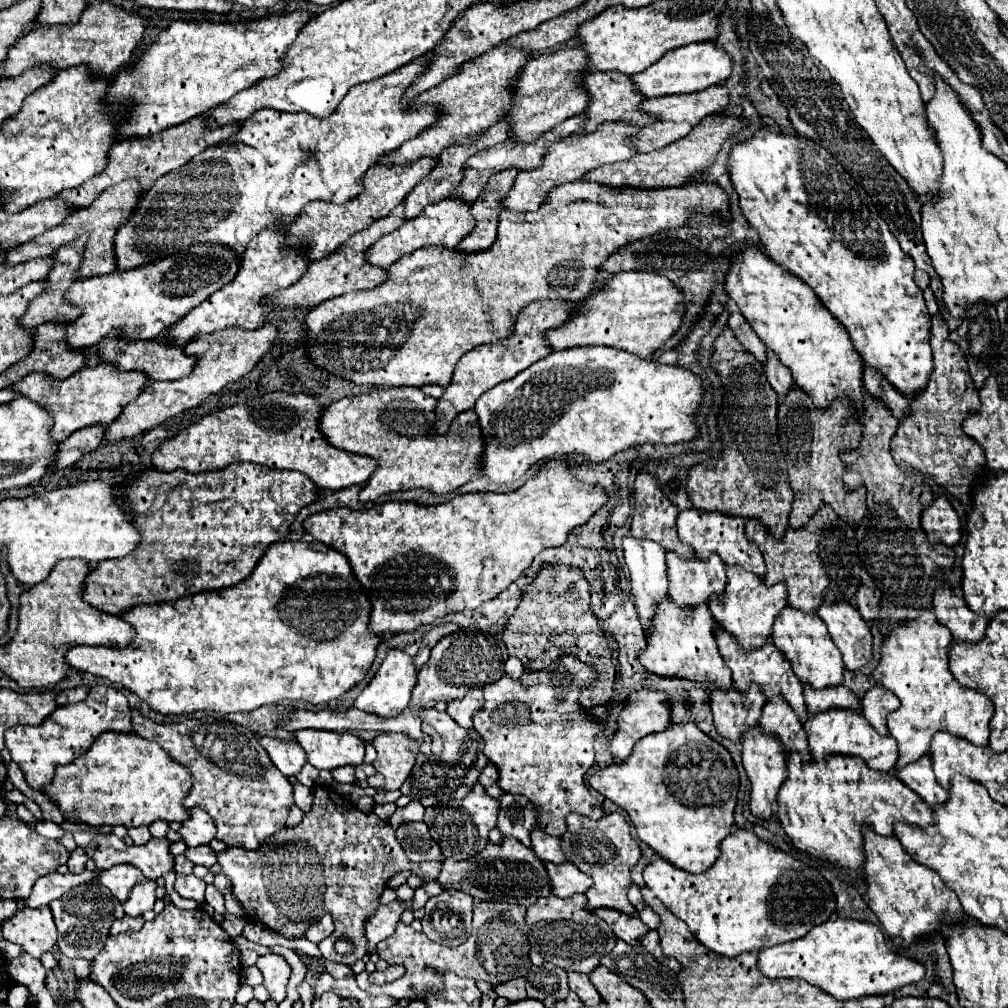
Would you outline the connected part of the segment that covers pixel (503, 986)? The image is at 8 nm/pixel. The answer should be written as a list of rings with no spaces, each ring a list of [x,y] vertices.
[[[512,979],[508,983],[500,983],[494,987],[494,991],[500,997],[506,997],[510,1003],[516,1003],[520,999],[526,999],[526,981],[524,979]]]

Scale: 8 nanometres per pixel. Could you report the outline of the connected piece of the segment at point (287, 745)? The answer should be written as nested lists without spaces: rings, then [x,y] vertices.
[[[260,737],[260,745],[264,745],[264,749],[268,751],[272,763],[286,777],[296,775],[306,763],[306,755],[304,755],[302,747],[296,741],[282,741],[282,739],[274,739],[274,737]]]

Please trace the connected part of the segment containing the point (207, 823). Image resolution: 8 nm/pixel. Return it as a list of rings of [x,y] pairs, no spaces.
[[[192,809],[190,819],[186,819],[180,825],[178,833],[182,835],[182,839],[184,839],[184,843],[188,847],[198,847],[198,845],[206,845],[206,843],[210,843],[214,839],[216,825],[212,823],[208,813],[204,813],[200,809]]]

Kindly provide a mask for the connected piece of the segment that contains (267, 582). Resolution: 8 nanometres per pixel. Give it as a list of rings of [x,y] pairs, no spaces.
[[[304,537],[300,541],[280,539],[266,549],[262,559],[254,567],[254,571],[244,581],[240,581],[240,583],[236,583],[228,589],[196,593],[196,595],[188,595],[184,599],[168,601],[168,603],[150,603],[150,605],[144,603],[144,605],[132,607],[130,611],[120,613],[118,617],[122,621],[126,621],[136,631],[134,639],[126,647],[116,649],[116,647],[76,645],[76,647],[68,649],[64,659],[72,669],[104,677],[104,679],[110,679],[112,683],[116,683],[120,687],[126,687],[128,691],[136,693],[142,701],[146,701],[152,711],[162,713],[162,715],[190,715],[190,713],[196,713],[196,711],[214,711],[214,713],[220,713],[220,715],[238,713],[238,711],[246,713],[246,711],[254,711],[254,709],[268,705],[268,703],[280,703],[284,699],[306,701],[306,703],[318,705],[318,703],[328,703],[330,699],[336,699],[342,693],[346,693],[350,687],[360,683],[364,679],[366,671],[370,669],[380,639],[378,639],[378,635],[372,635],[368,631],[368,611],[370,611],[368,597],[364,595],[360,583],[356,583],[356,577],[352,575],[352,569],[348,567],[348,559],[344,559],[344,555],[340,555],[332,547],[324,547],[322,543],[308,539],[308,537]]]

